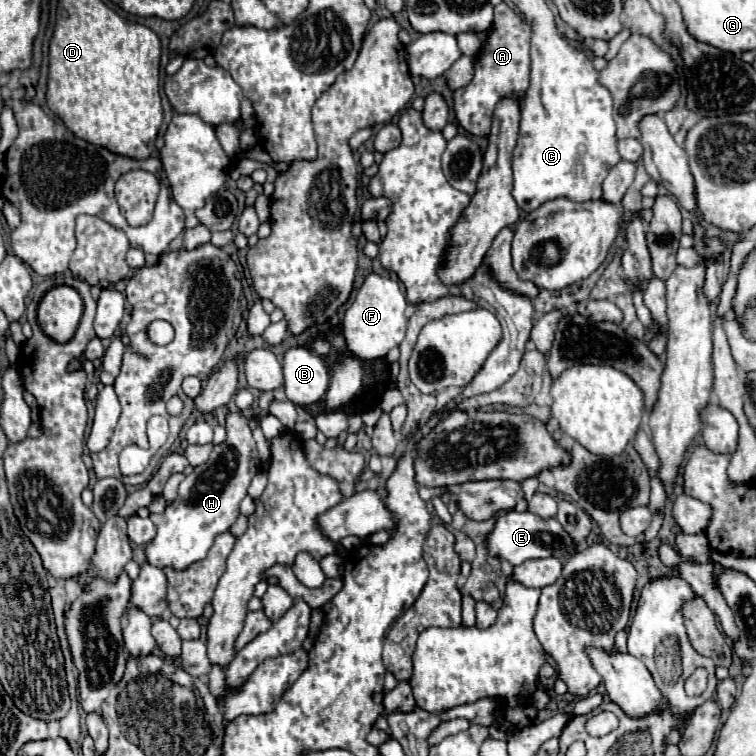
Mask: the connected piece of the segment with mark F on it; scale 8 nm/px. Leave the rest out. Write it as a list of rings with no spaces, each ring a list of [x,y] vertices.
[[[370,273],[364,279],[362,287],[358,289],[354,303],[344,313],[342,333],[344,333],[348,355],[360,361],[370,361],[370,359],[384,357],[392,347],[400,345],[400,341],[406,335],[406,323],[408,323],[404,317],[406,305],[408,305],[406,293],[402,293],[396,281],[392,281],[390,277]]]

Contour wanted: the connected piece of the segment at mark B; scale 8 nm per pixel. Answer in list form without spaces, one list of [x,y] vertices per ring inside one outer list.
[[[292,347],[284,353],[284,387],[286,397],[296,405],[310,405],[326,395],[330,371],[324,359],[308,347]]]

